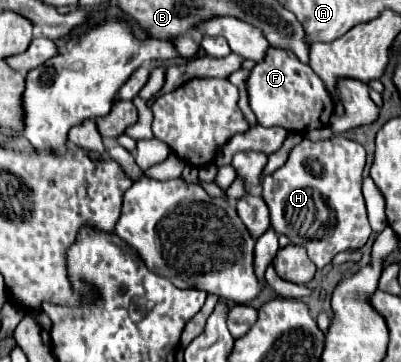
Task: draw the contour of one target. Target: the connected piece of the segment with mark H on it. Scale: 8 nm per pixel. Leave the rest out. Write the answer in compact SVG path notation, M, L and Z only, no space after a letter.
M343 135L321 141L303 139L293 147L287 163L261 181L263 201L271 213L271 227L277 235L289 237L293 245L305 247L317 269L329 265L335 253L363 247L371 235L361 193L363 167L365 149L357 141Z

